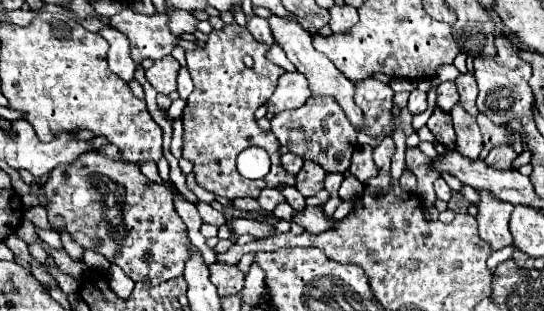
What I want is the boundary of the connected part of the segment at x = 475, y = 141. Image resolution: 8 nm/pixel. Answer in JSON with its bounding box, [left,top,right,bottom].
[450,104,482,160]

